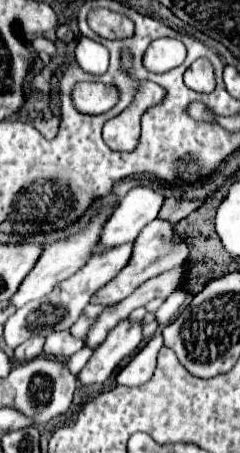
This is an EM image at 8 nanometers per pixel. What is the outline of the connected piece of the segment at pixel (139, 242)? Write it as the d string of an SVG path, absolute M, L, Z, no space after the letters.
M156 218L154 222L150 222L142 234L136 238L134 242L134 254L130 258L130 264L126 266L126 270L122 270L118 274L118 278L114 278L112 282L108 282L94 298L92 304L114 304L118 300L124 300L130 292L134 292L140 284L144 284L148 278L158 276L160 272L172 270L180 264L184 264L190 256L190 246L184 242L184 238L176 232L174 224L162 218Z

